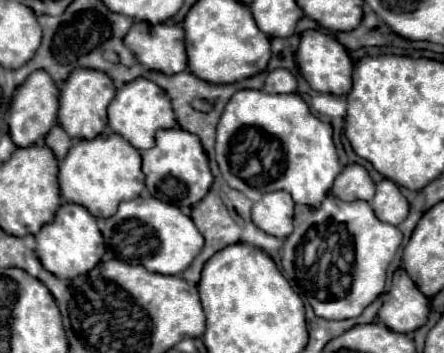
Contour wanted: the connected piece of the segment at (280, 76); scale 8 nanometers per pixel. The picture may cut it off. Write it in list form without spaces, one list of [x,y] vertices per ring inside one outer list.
[[[274,69],[266,77],[264,91],[268,91],[268,93],[294,93],[296,91],[296,77],[288,69]]]

